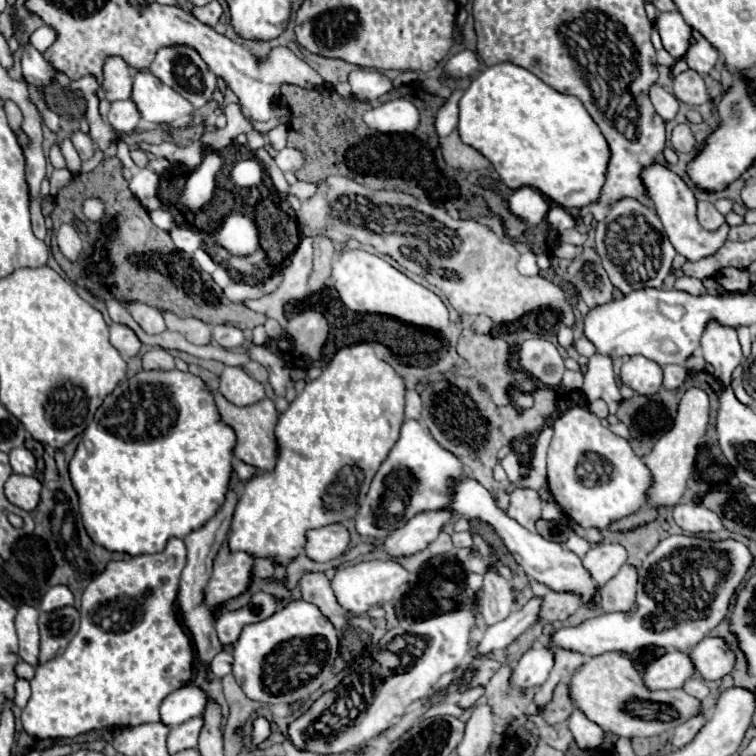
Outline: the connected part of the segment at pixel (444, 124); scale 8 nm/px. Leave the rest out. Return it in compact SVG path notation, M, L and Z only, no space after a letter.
M454 91L452 97L446 101L446 105L438 111L436 115L436 133L438 137L446 137L448 133L452 133L456 129L456 121L458 121L458 101L460 101L462 93Z

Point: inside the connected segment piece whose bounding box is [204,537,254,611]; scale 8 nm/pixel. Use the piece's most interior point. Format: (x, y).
(232, 575)

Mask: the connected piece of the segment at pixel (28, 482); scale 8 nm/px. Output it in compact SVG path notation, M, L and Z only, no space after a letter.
M10 475L6 481L6 497L10 503L24 511L34 511L40 501L42 485L36 477L24 477L24 475Z

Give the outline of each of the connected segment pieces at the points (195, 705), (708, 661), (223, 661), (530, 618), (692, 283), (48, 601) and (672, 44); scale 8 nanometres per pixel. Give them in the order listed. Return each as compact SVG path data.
M190 683L176 691L172 691L160 705L160 717L162 723L168 727L176 727L192 717L198 717L204 713L204 705L208 703L208 693L200 689L198 685Z
M704 637L690 651L690 659L696 665L696 671L708 681L718 681L730 675L736 665L736 653L722 637Z
M220 651L220 653L212 659L210 669L212 669L212 673L214 673L216 677L228 675L228 673L232 671L232 655L226 653L226 651Z
M530 599L520 611L512 611L504 621L496 625L488 625L476 643L476 651L480 655L488 655L496 649L506 649L514 639L518 639L528 627L532 627L538 619L540 599Z
M678 277L676 279L676 283L674 283L674 287L676 289L680 289L680 291L686 291L686 293L690 293L690 295L704 295L706 293L706 287L702 285L702 281L700 279L696 279L696 277Z
M54 585L46 591L46 595L42 597L42 611L54 611L66 605L74 605L74 595L66 585Z
M678 9L672 13L658 13L658 31L662 37L664 49L674 59L686 57L690 49L690 39L692 39L692 27L684 21Z

